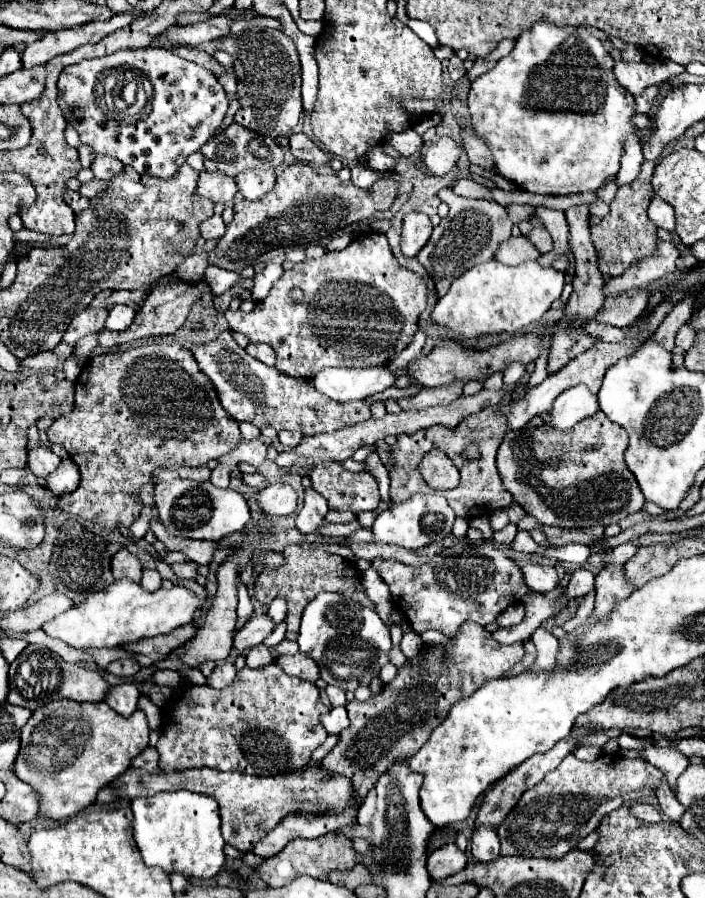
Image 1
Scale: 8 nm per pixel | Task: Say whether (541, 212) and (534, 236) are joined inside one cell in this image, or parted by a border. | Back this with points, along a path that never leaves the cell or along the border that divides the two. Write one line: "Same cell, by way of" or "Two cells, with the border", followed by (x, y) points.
Two cells, with the border (541, 225), (545, 226), (545, 229), (549, 231), (554, 241), (553, 250), (550, 253), (542, 254)

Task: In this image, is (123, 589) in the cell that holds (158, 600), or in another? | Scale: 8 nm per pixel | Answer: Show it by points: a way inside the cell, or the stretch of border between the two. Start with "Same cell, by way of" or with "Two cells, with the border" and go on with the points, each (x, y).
Same cell, by way of (139, 598)

